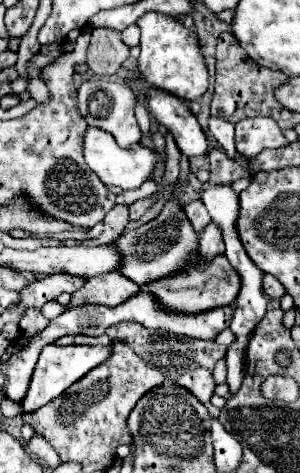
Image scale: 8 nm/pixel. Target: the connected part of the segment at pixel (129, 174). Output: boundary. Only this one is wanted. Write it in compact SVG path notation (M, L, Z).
M87 126L85 134L83 134L83 156L87 166L109 186L119 186L123 190L131 190L131 188L139 188L153 172L155 162L157 162L157 154L141 144L135 144L131 148L119 148L119 144L113 140L113 136L109 136L109 132L101 130L101 128L93 128Z

